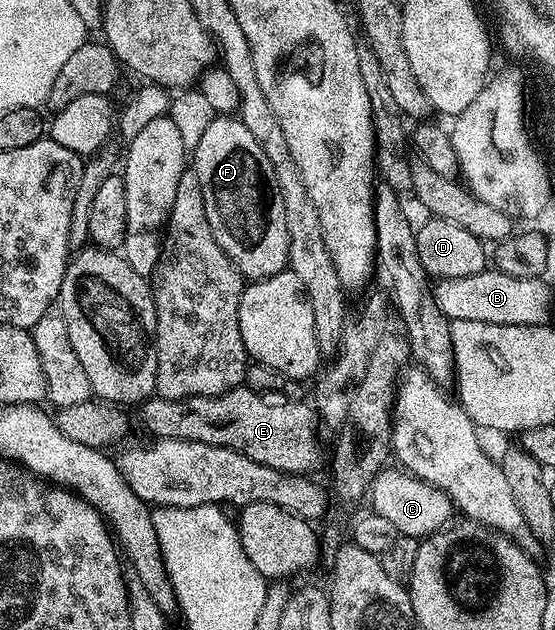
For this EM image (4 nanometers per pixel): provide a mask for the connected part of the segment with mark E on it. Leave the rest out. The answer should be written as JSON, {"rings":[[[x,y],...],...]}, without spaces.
{"rings":[[[240,384],[224,394],[198,394],[192,398],[152,396],[142,403],[143,422],[155,438],[180,438],[210,446],[239,450],[285,474],[307,472],[319,458],[319,434],[315,431],[317,414],[299,400],[270,402],[266,393],[249,390]]]}

